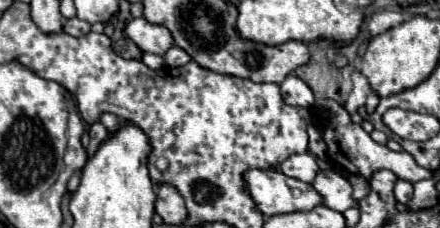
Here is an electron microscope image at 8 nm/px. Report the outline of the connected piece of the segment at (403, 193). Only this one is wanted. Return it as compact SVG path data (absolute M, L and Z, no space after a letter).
M397 179L395 183L395 199L399 203L409 203L413 197L413 183L405 181L405 179Z

